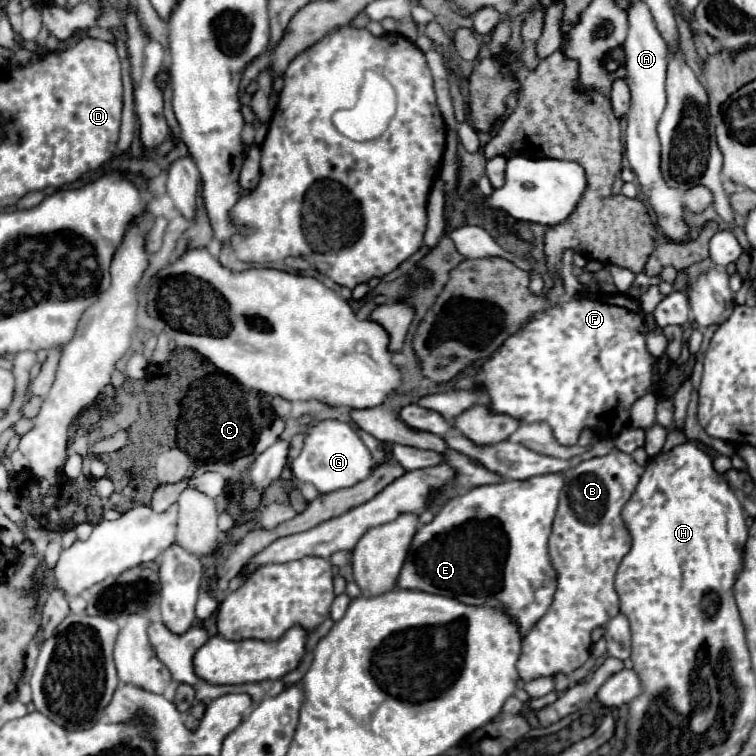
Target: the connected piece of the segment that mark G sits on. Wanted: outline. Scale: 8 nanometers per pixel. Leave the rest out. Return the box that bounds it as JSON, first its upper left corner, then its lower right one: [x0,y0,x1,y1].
[290,414,374,494]

